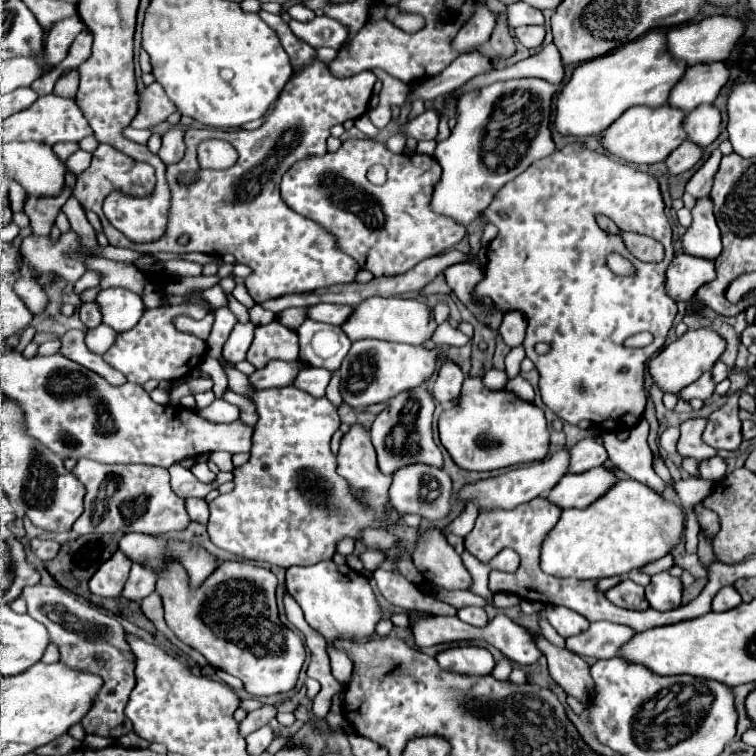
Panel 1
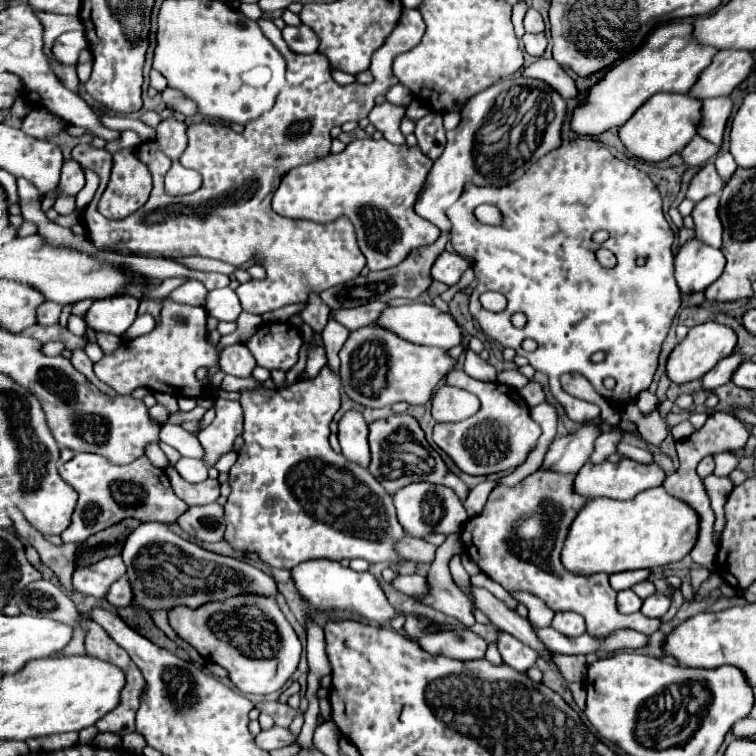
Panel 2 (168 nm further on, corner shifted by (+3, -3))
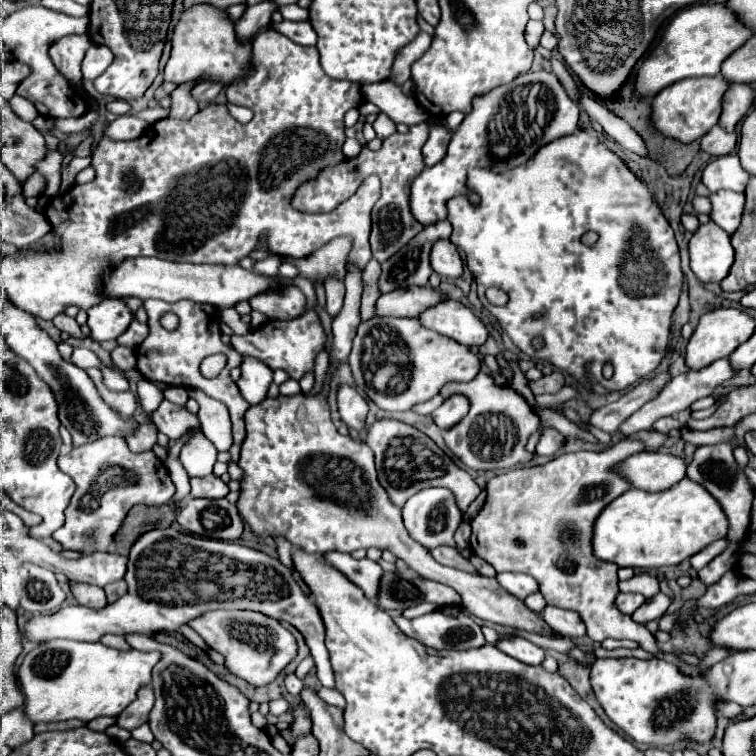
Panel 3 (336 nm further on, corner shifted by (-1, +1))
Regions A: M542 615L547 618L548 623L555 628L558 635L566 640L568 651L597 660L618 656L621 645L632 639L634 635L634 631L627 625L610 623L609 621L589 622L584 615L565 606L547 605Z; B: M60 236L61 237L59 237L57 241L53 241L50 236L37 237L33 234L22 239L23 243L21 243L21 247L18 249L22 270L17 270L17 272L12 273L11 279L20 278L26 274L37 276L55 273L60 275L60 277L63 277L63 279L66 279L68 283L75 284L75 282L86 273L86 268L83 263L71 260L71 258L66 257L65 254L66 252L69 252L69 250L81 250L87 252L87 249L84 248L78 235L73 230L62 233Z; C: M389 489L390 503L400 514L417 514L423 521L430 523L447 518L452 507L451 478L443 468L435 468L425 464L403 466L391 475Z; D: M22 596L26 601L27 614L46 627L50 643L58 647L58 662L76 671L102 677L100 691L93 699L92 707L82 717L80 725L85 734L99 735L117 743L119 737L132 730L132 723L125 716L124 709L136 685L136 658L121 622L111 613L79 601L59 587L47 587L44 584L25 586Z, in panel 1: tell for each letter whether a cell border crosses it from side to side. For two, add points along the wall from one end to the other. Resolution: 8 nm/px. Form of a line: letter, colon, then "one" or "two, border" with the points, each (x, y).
A: two, border (590, 622), (585, 630), (570, 636), (566, 640)
B: one
C: one
D: one

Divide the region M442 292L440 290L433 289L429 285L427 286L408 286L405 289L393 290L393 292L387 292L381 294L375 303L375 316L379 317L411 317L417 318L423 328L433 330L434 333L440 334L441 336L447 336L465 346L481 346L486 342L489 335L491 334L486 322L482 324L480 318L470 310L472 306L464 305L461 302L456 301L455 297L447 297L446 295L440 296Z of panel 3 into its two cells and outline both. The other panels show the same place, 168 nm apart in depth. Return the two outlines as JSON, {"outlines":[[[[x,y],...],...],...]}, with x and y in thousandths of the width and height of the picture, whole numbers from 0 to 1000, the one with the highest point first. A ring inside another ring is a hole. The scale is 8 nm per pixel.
{"outlines":[[[[540,378],[504,389],[496,401],[496,418],[552,421],[556,413],[591,394],[582,384],[565,378]]],[[[602,393],[594,394],[556,413],[552,422],[557,431],[619,459],[640,455],[649,442],[643,426],[635,426],[622,410],[624,405],[603,398]]]]}

